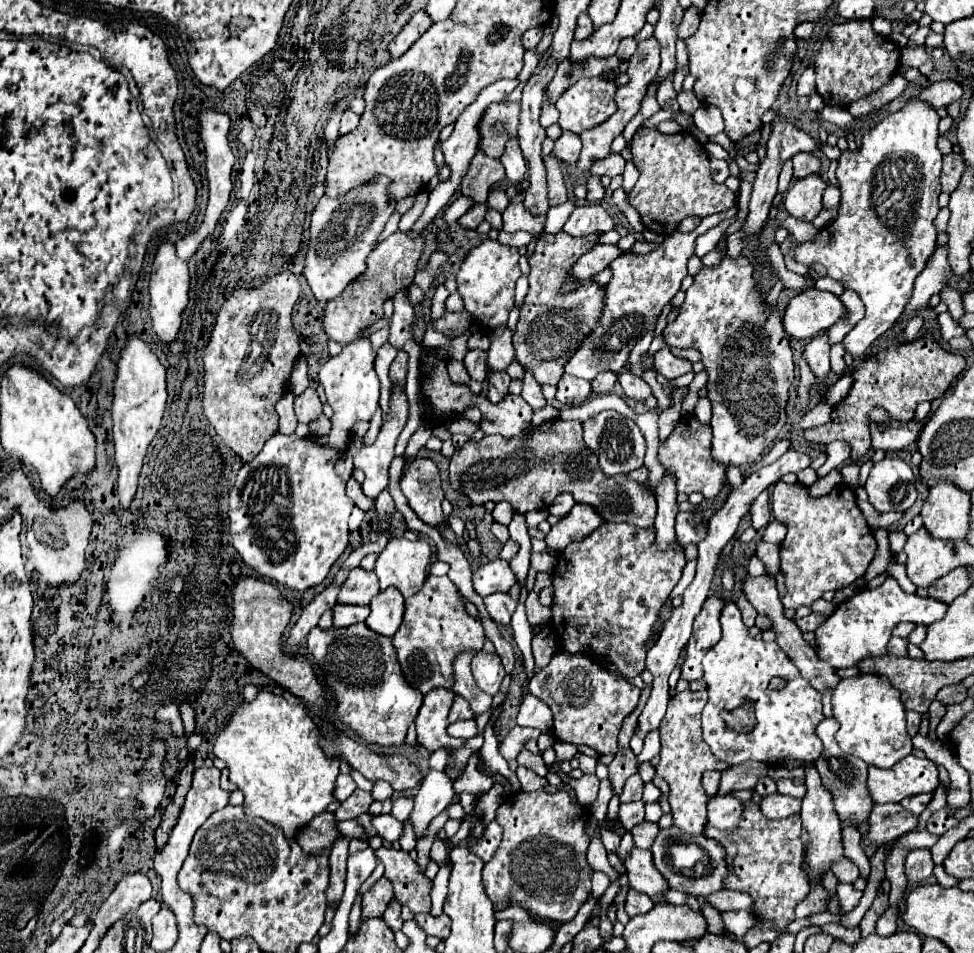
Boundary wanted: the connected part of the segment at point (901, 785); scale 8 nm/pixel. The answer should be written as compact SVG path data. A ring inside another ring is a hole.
M903 757L893 769L869 767L867 787L875 803L899 803L917 793L933 793L939 785L937 767L929 759Z

